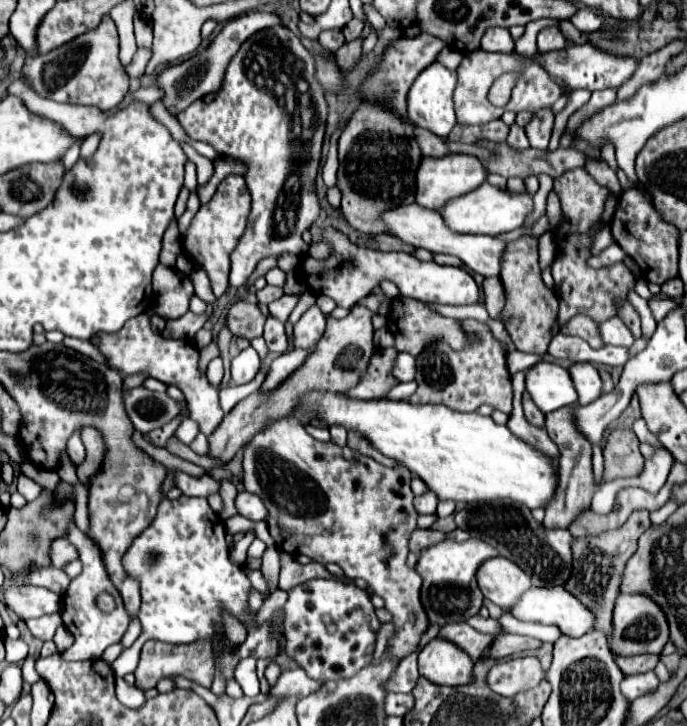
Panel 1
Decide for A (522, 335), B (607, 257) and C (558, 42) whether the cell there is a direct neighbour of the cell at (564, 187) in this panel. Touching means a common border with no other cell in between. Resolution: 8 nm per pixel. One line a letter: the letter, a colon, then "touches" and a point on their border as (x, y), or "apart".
A: touches (558, 304)
B: touches (600, 266)
C: apart

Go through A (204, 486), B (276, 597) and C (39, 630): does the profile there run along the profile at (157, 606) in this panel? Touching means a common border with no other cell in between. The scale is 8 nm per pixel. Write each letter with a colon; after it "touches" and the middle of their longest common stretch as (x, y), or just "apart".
A: touches (194, 496)
B: touches (267, 617)
C: apart

